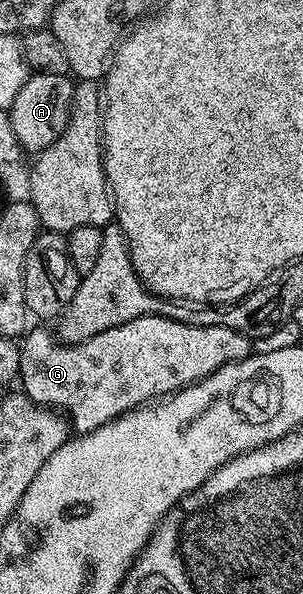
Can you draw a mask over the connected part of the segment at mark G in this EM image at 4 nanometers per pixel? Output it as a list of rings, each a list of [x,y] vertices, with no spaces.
[[[144,314],[139,320],[131,320],[122,326],[107,328],[107,332],[99,332],[86,342],[72,344],[59,344],[59,339],[52,329],[32,330],[24,335],[20,343],[20,389],[35,404],[48,406],[64,414],[77,434],[95,432],[95,428],[115,420],[120,414],[168,398],[178,390],[193,386],[199,380],[211,376],[211,372],[232,362],[241,362],[251,354],[250,338],[231,328],[179,324],[170,318],[150,314]]]

